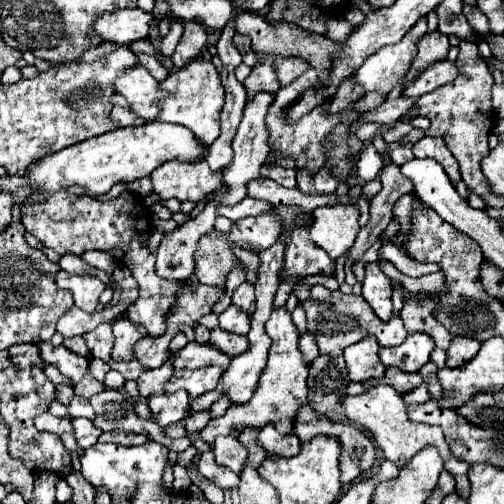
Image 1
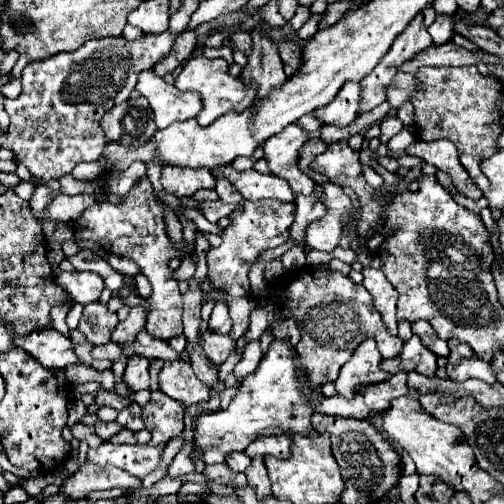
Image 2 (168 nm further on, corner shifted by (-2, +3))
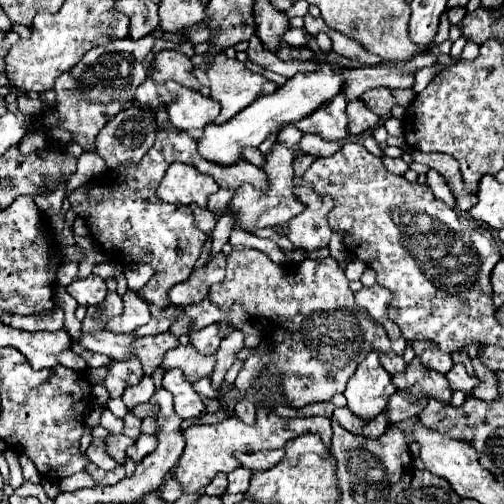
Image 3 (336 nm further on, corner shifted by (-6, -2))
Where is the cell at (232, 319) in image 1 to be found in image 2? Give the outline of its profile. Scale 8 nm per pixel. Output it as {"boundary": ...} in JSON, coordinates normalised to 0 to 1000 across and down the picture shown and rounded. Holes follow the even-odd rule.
{"boundary":[[[427,601],[419,633],[415,633],[415,653],[427,661],[454,661],[458,657],[458,629],[454,629],[454,613],[442,601]]]}

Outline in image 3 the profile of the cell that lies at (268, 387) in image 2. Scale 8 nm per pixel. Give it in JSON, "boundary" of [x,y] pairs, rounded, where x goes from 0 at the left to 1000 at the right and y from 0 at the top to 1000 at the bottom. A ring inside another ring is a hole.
{"boundary":[[[522,758],[518,770],[506,778],[506,810],[510,810],[506,841],[486,841],[470,825],[450,825],[435,841],[419,841],[419,845],[383,841],[363,857],[371,885],[359,901],[355,925],[347,933],[347,952],[359,956],[363,976],[391,976],[395,968],[407,968],[431,937],[450,940],[450,937],[474,929],[478,921],[462,905],[466,897],[502,901],[502,897],[514,897],[514,893],[562,889],[569,873],[601,865],[609,857],[637,861],[641,881],[649,889],[657,885],[657,837],[649,829],[641,829],[641,825],[617,825],[617,829],[565,829],[565,825],[554,825],[546,817],[546,798],[538,798],[542,782],[546,782],[546,762],[538,762],[538,758]]]}

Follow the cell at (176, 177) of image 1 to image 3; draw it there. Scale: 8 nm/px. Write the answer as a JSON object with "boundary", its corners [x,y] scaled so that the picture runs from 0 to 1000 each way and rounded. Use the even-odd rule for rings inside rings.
{"boundary":[[[343,325],[315,365],[312,389],[343,405],[391,405],[411,409],[411,393],[435,377],[423,353],[411,353],[375,325]]]}

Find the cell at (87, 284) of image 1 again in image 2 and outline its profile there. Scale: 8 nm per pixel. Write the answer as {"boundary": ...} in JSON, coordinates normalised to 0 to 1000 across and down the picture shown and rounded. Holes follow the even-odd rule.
{"boundary":[[[109,538],[109,558],[117,569],[137,577],[137,585],[145,589],[149,601],[161,601],[161,605],[192,597],[200,589],[204,569],[208,569],[204,554],[181,538],[165,538],[165,542],[157,542],[157,538],[145,538],[145,542]]]}

